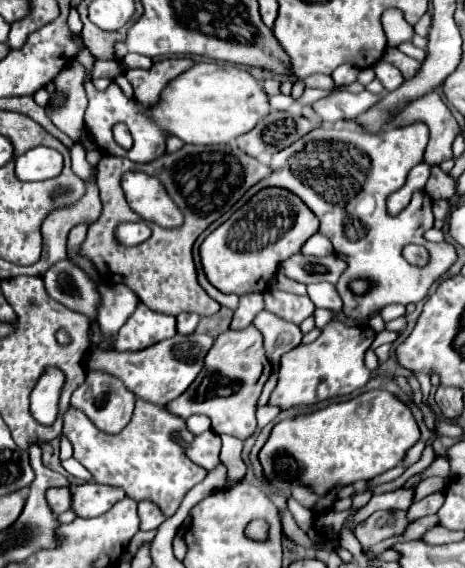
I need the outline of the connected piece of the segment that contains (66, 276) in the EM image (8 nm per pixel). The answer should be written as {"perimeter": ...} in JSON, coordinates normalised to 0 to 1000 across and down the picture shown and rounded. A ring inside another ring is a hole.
{"perimeter":[[[133,458],[133,461],[116,465],[90,486],[90,493],[99,500],[103,518],[116,528],[189,556],[194,563],[206,563],[206,553],[211,553],[206,549],[206,535],[211,535],[206,504],[151,458]]]}

